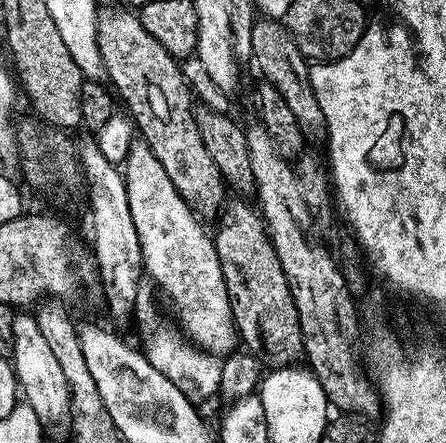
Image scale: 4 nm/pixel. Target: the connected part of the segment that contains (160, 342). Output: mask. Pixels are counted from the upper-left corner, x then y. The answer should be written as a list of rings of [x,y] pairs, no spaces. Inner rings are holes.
[[[142,278],[138,286],[136,309],[132,314],[133,319],[136,318],[136,322],[140,326],[144,340],[142,352],[146,356],[146,360],[150,360],[150,364],[154,364],[154,368],[158,368],[158,372],[162,372],[162,376],[166,376],[177,386],[187,388],[189,391],[197,390],[200,394],[215,395],[219,386],[219,378],[222,376],[223,364],[221,359],[189,342],[187,335],[175,323],[154,317],[152,290],[154,294],[151,281]]]

